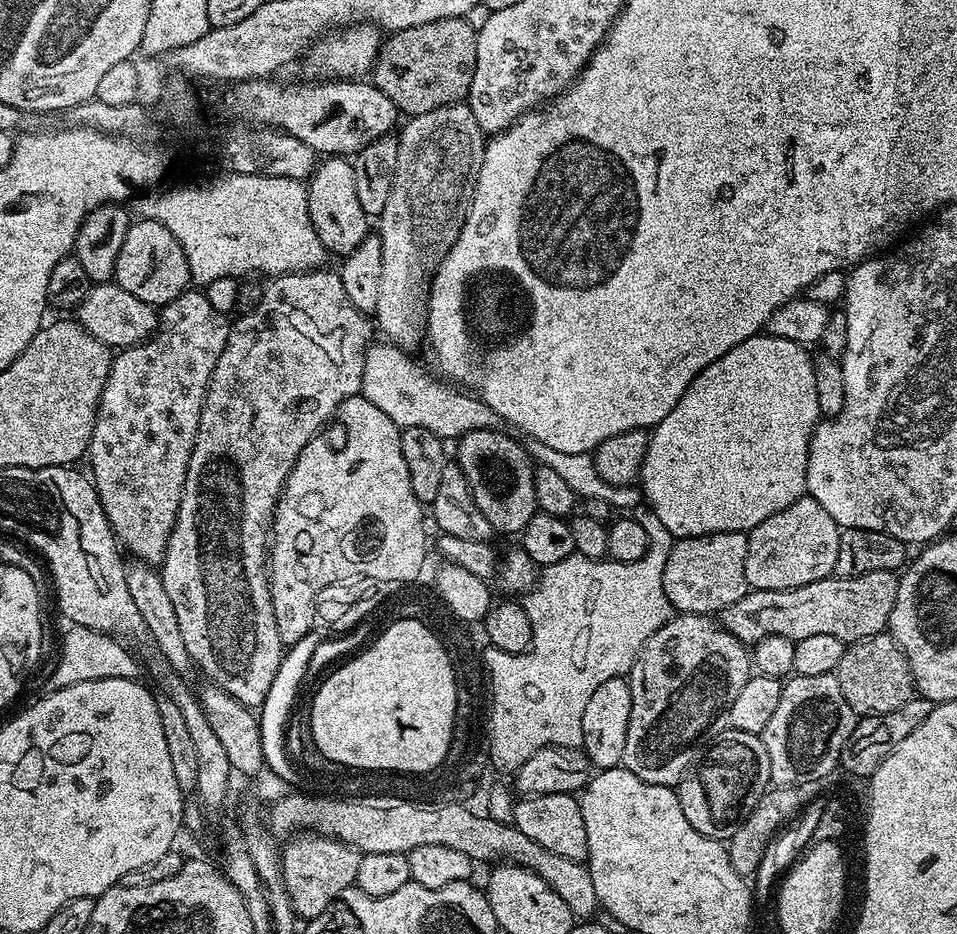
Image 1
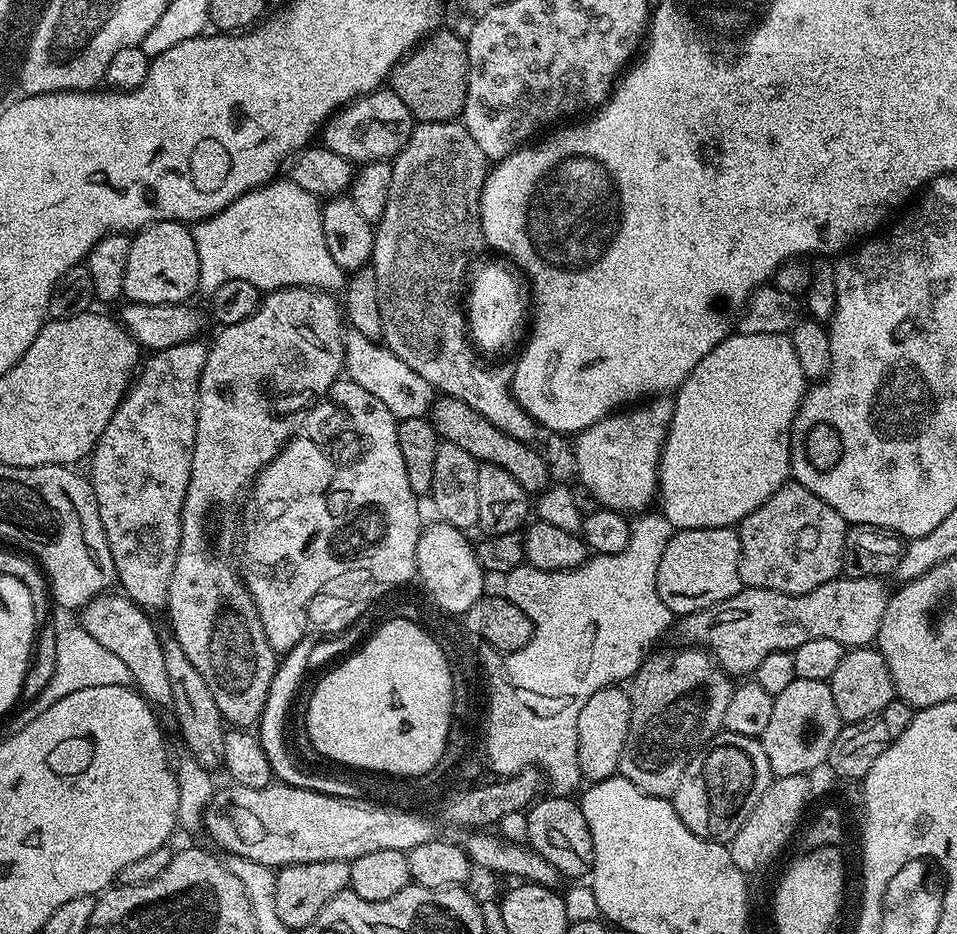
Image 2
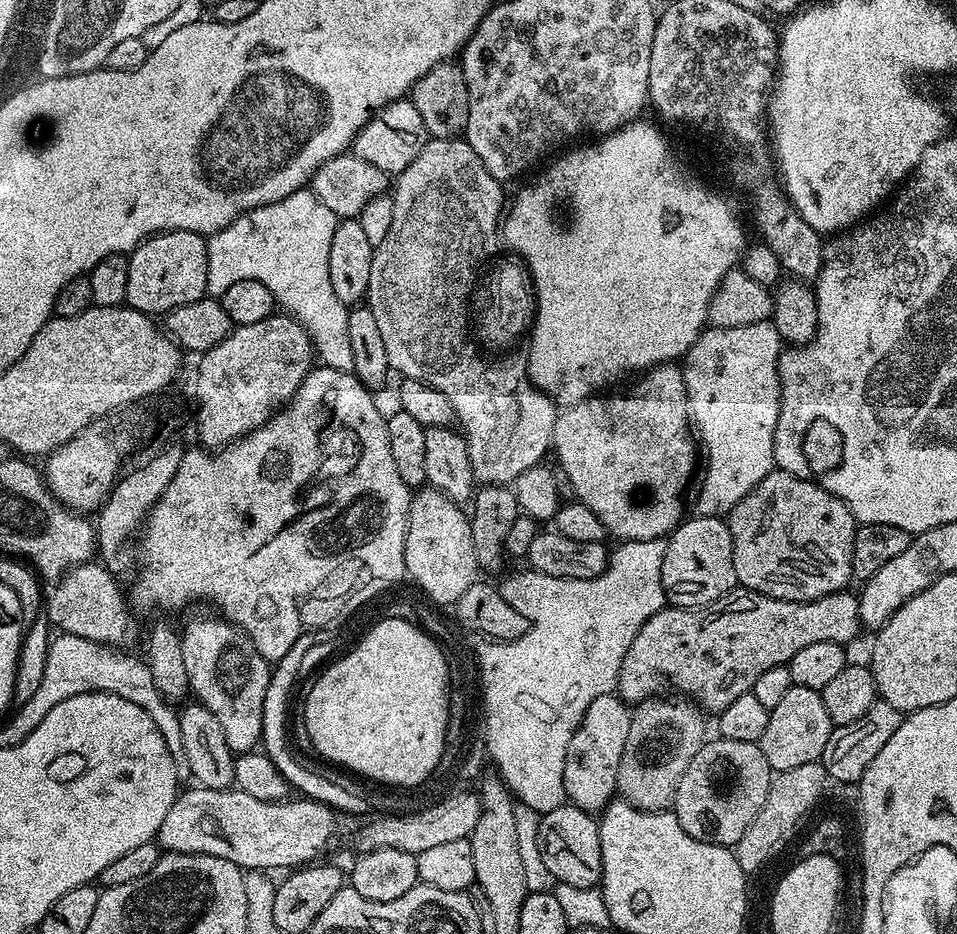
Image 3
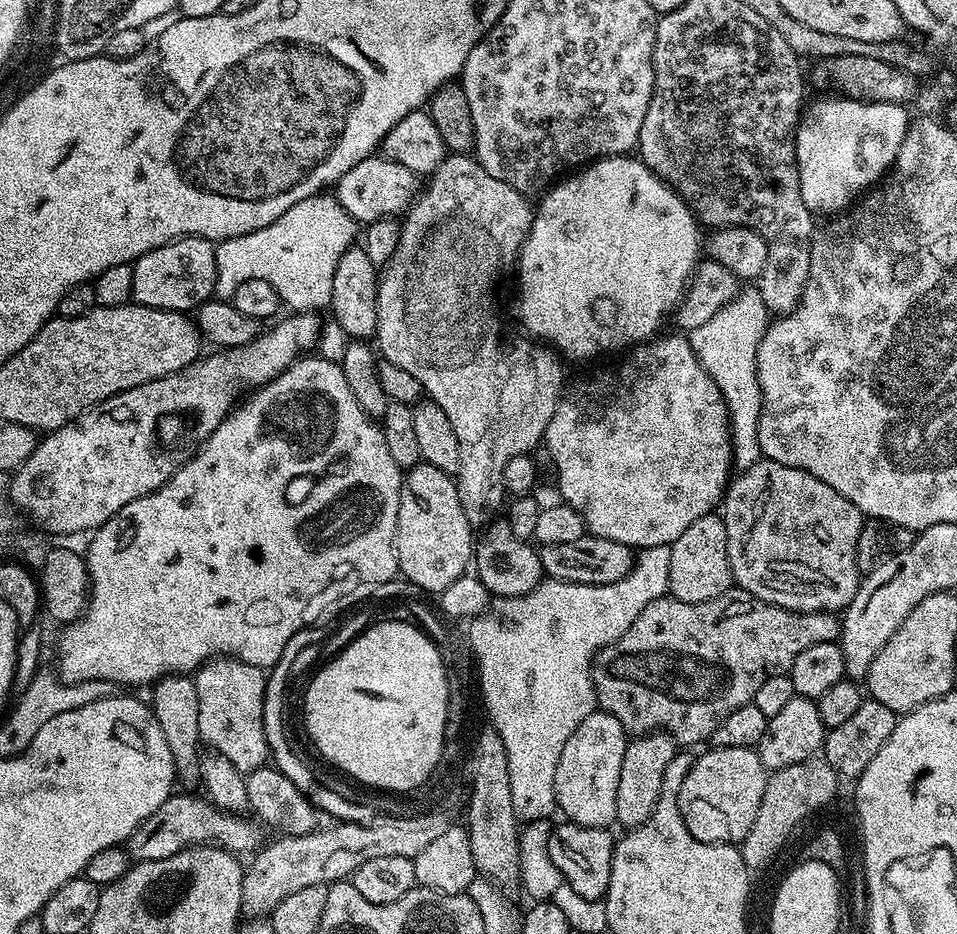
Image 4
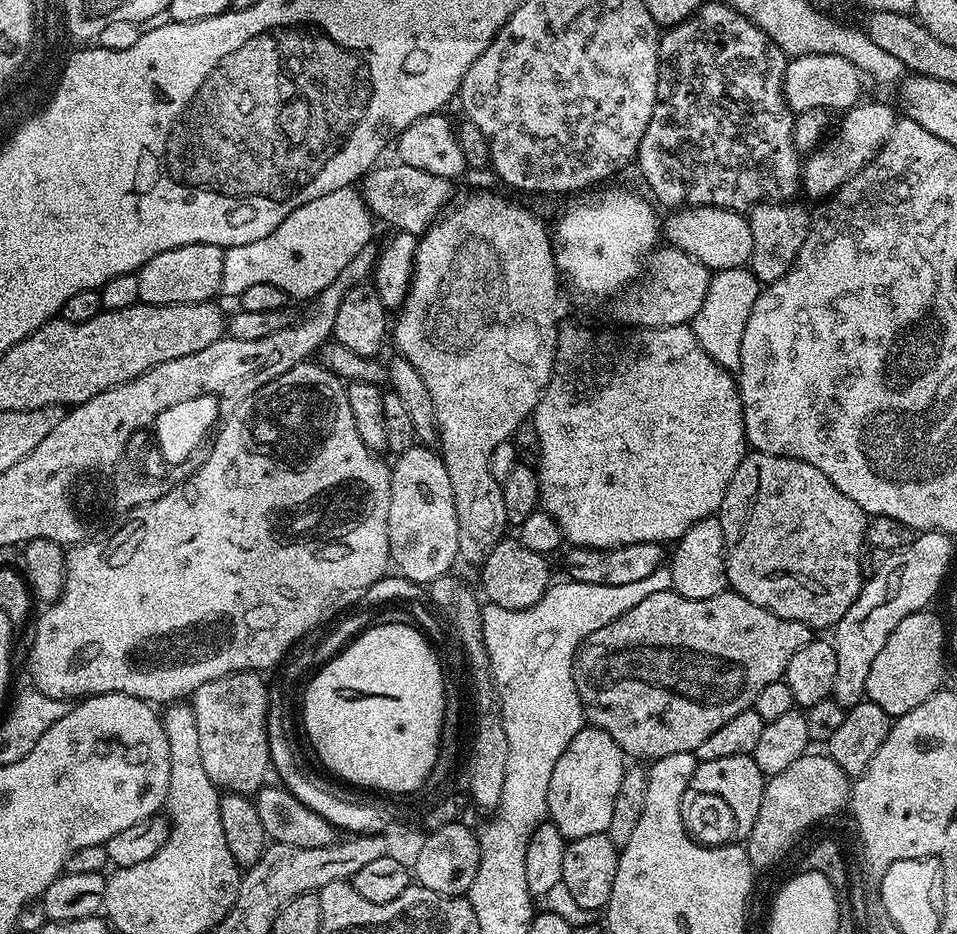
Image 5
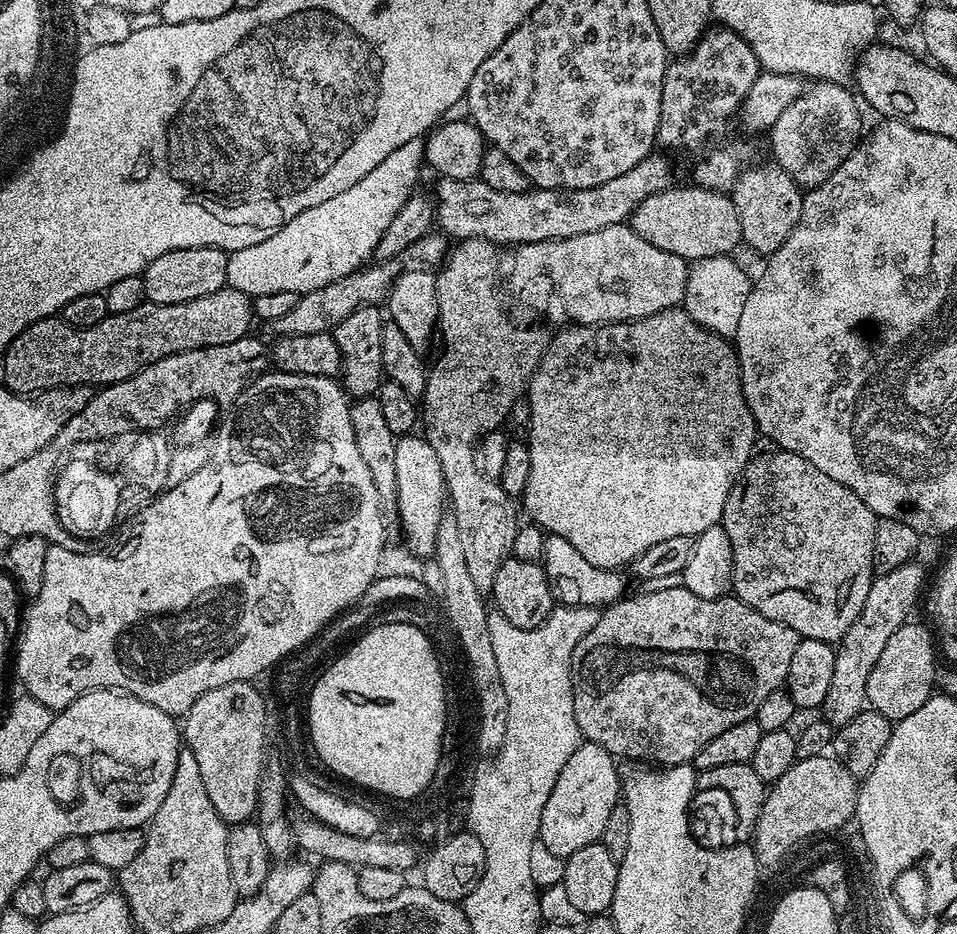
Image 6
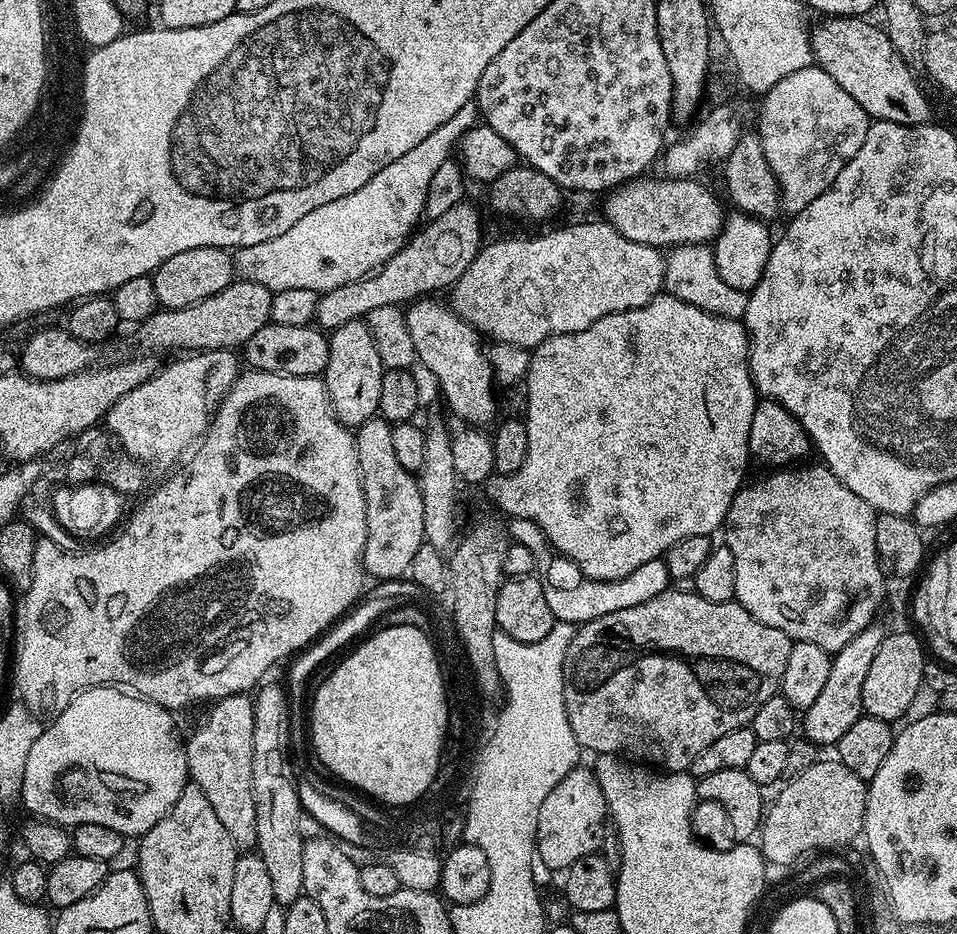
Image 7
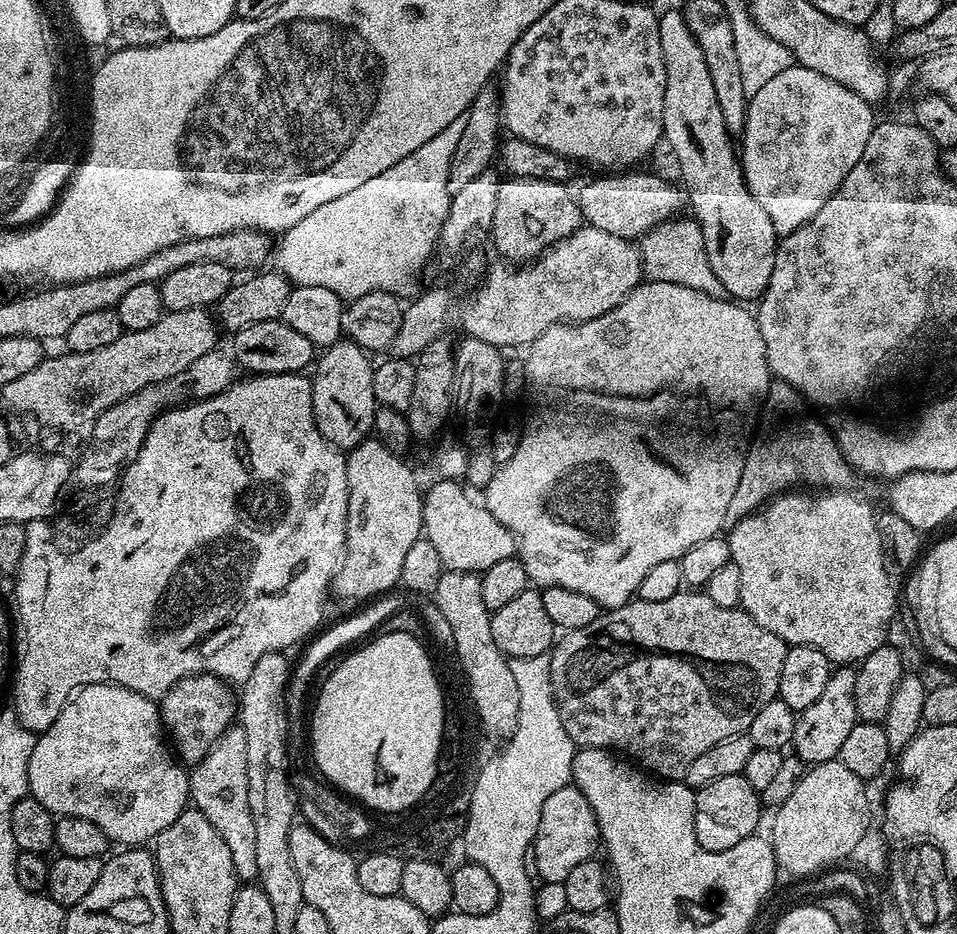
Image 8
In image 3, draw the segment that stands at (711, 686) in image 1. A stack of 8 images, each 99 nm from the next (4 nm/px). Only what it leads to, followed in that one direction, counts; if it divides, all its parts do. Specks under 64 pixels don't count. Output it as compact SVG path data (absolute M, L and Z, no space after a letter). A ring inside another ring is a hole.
M684 698L644 700L632 708L630 735L626 750L622 750L622 762L618 762L616 779L617 793L626 803L643 812L667 812L675 805L678 782L706 742L704 719L705 713Z

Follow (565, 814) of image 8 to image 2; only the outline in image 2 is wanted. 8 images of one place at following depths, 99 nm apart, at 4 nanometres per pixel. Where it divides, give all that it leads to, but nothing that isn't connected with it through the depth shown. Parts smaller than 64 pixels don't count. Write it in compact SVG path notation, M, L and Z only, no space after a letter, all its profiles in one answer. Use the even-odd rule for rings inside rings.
M620 686L603 688L590 694L586 706L582 706L578 714L578 766L585 781L605 780L619 773L622 746L630 730L631 709L631 695Z

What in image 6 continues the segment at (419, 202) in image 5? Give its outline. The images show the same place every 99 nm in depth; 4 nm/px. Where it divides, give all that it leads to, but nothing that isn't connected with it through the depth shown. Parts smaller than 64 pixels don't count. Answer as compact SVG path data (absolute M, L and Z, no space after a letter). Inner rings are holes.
M653 154L642 158L638 166L626 170L619 178L610 178L610 182L602 182L602 186L589 188L533 187L527 192L507 192L494 190L494 186L479 178L441 179L434 193L435 223L443 235L457 241L488 240L497 246L561 240L590 234L593 230L606 230L611 224L625 223L650 194L673 187L672 164L667 160L669 157L664 156Z

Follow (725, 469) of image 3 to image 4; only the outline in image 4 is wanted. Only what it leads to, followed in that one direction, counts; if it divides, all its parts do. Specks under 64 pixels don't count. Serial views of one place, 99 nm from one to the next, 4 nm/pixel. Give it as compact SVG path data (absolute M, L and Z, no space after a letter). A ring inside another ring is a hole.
M755 286L737 291L736 296L714 318L691 329L692 349L698 362L714 378L718 390L728 407L728 422L732 425L732 458L737 469L749 468L761 459L758 446L758 416L760 387L756 381L756 355L758 346L770 323L770 313L762 294Z

